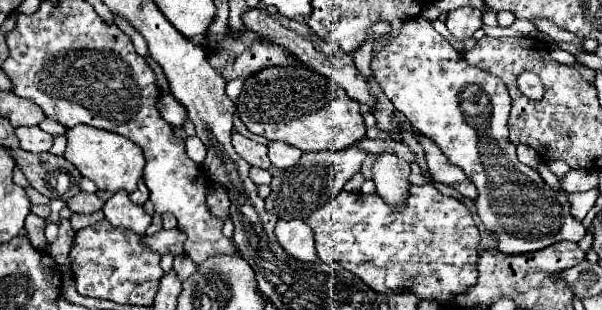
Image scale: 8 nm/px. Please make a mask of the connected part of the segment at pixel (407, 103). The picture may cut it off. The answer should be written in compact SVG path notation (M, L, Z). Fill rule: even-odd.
M423 17L409 19L397 37L391 37L383 43L375 43L371 71L381 85L381 91L389 97L399 113L403 113L409 123L423 133L425 137L433 139L447 159L461 167L467 177L475 183L479 197L475 201L479 219L487 227L489 233L497 235L497 249L501 253L521 255L545 249L559 241L581 241L585 235L585 227L571 217L571 207L565 195L553 191L541 175L519 163L515 145L509 141L507 135L507 117L511 109L511 97L505 89L505 83L495 75L465 63L463 55L451 47L447 39L443 39Z

